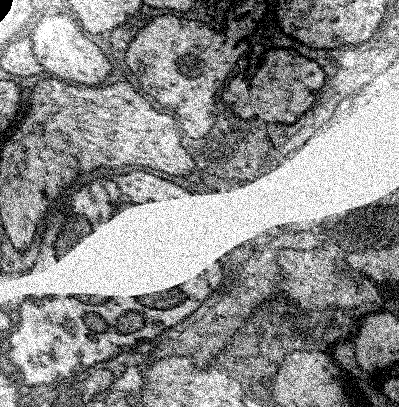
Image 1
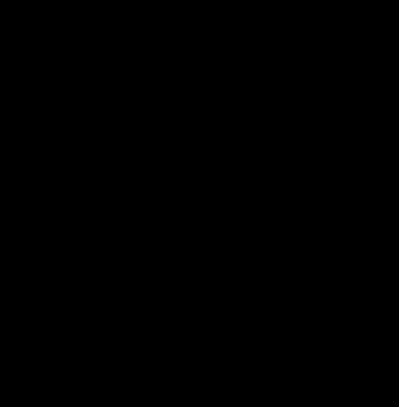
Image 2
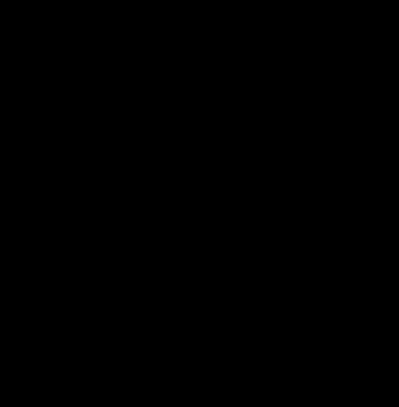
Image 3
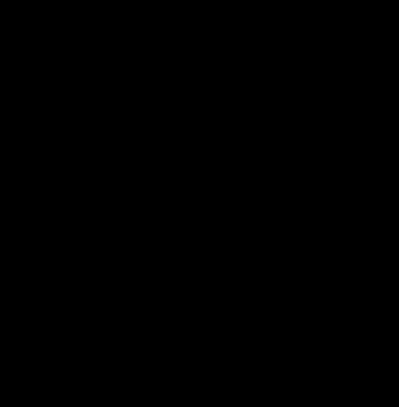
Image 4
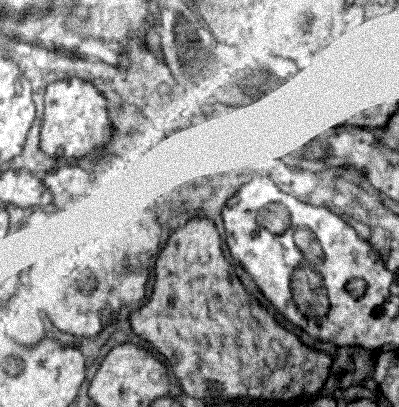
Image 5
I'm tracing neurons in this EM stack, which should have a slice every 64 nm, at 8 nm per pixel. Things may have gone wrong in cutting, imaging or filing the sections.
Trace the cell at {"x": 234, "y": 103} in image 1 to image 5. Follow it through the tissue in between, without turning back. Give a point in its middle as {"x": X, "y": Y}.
{"x": 71, "y": 185}

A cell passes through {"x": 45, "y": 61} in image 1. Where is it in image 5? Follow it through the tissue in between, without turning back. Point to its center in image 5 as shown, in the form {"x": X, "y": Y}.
{"x": 130, "y": 375}

